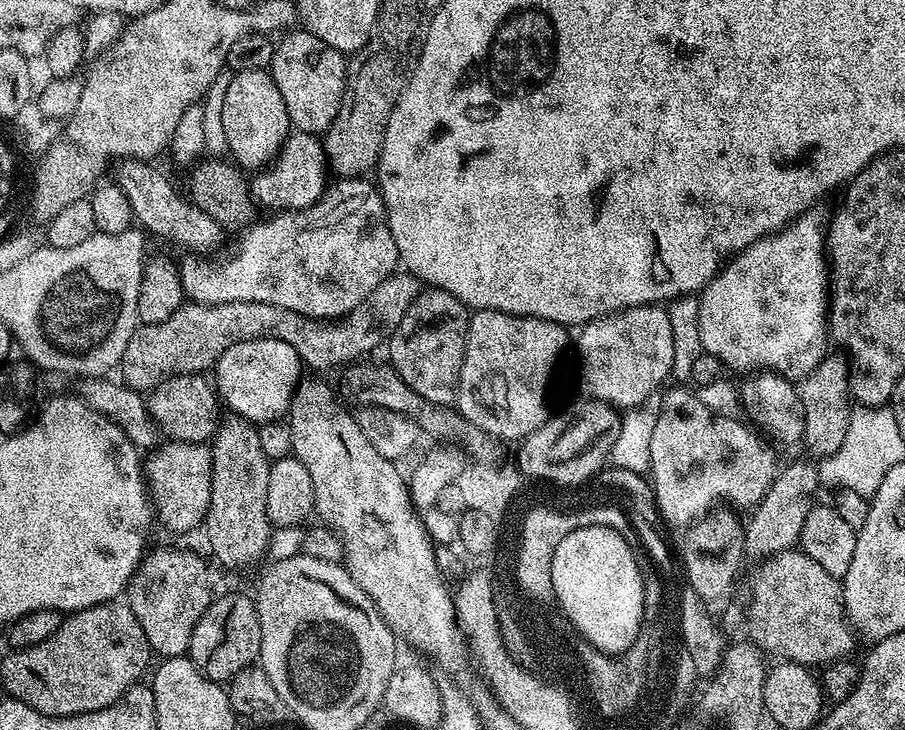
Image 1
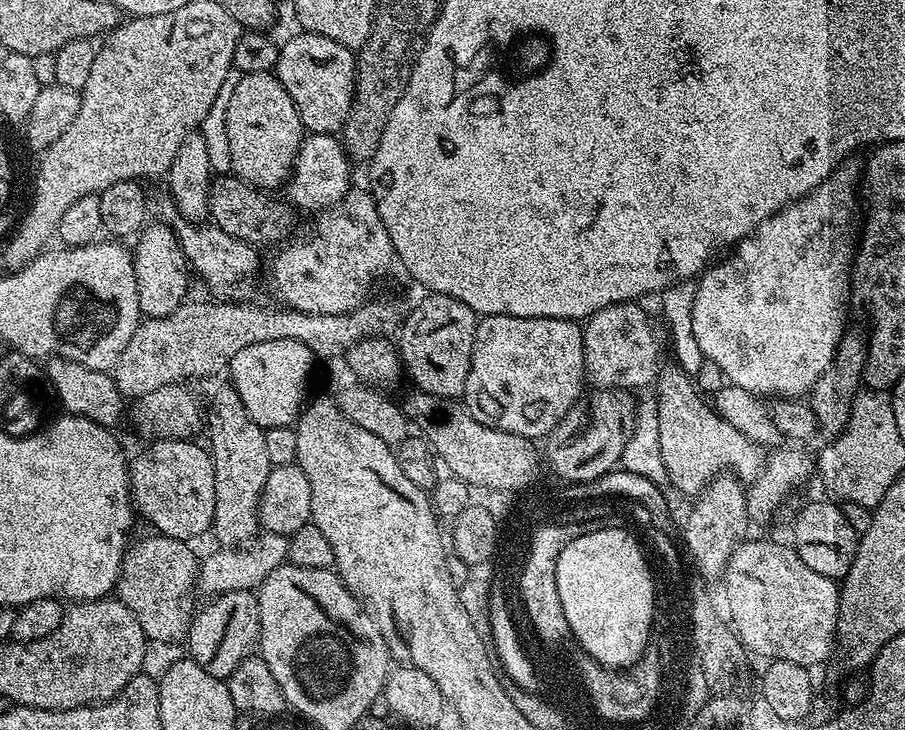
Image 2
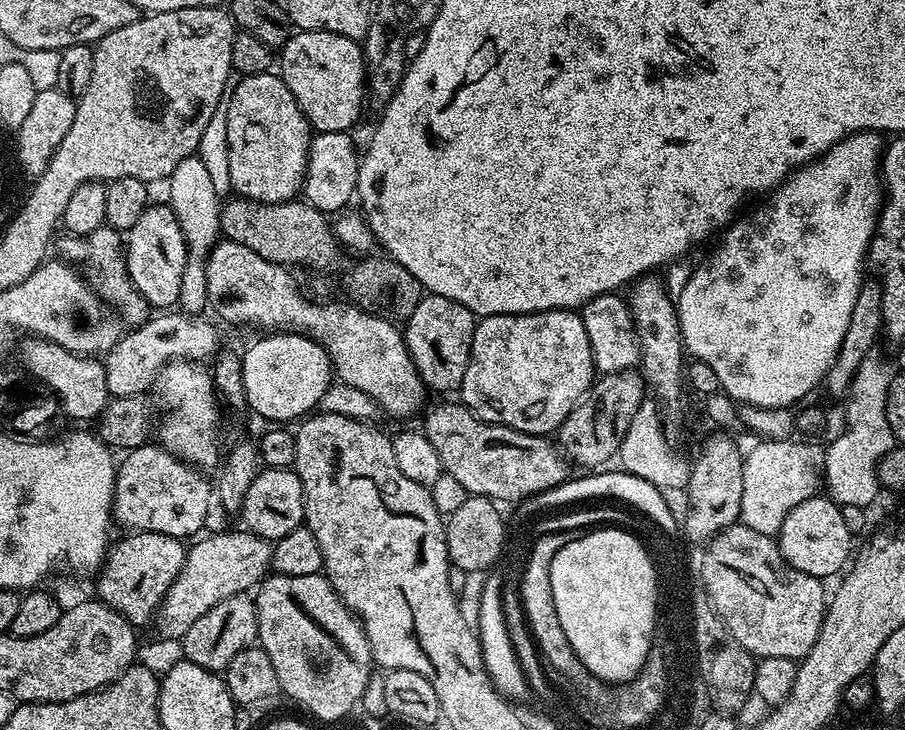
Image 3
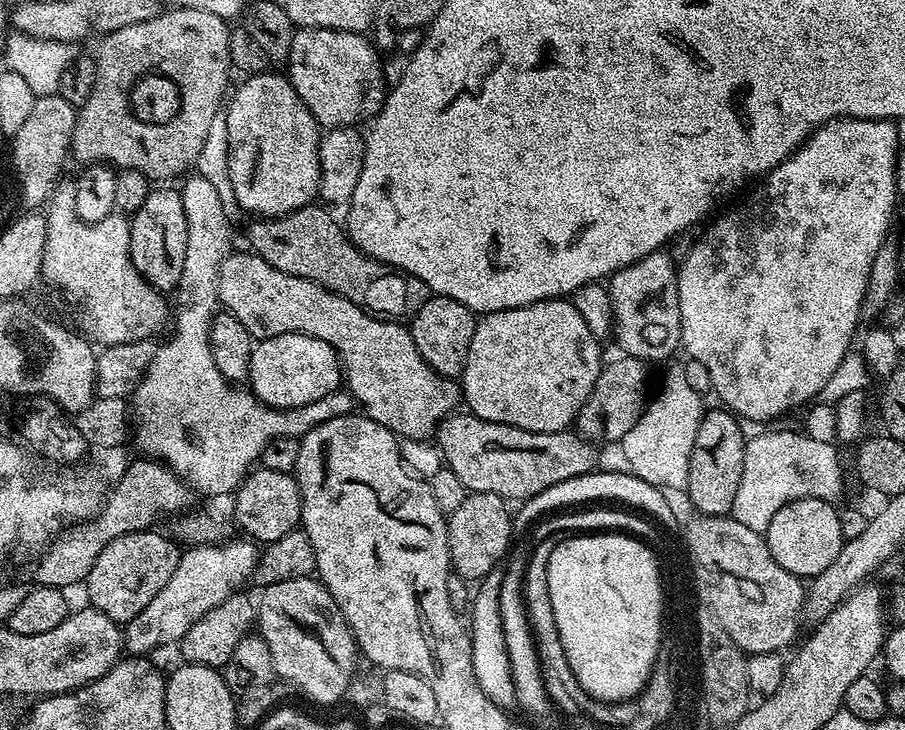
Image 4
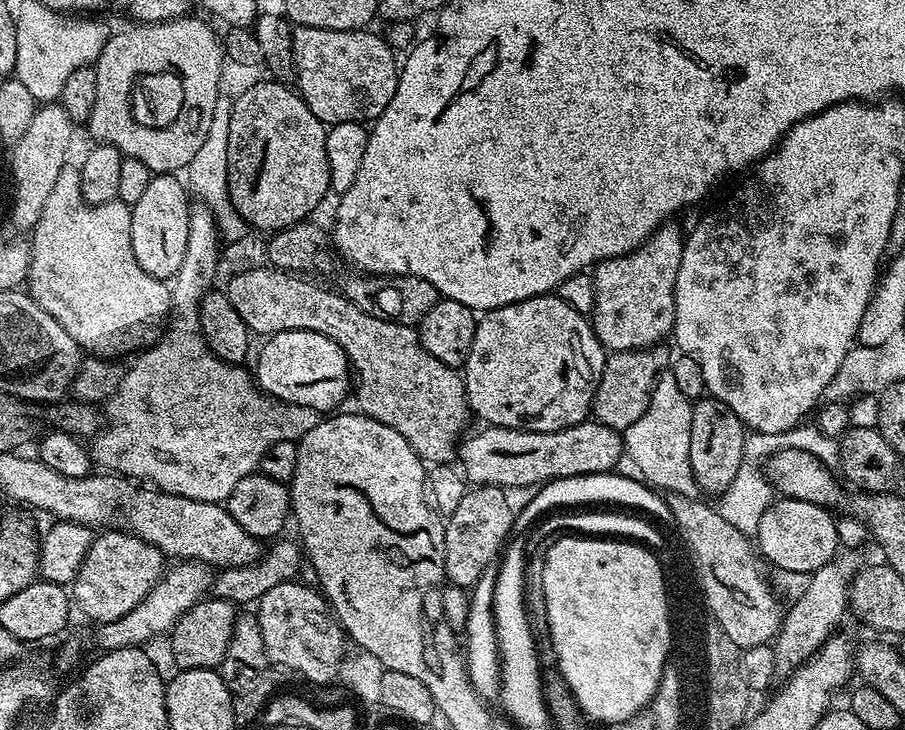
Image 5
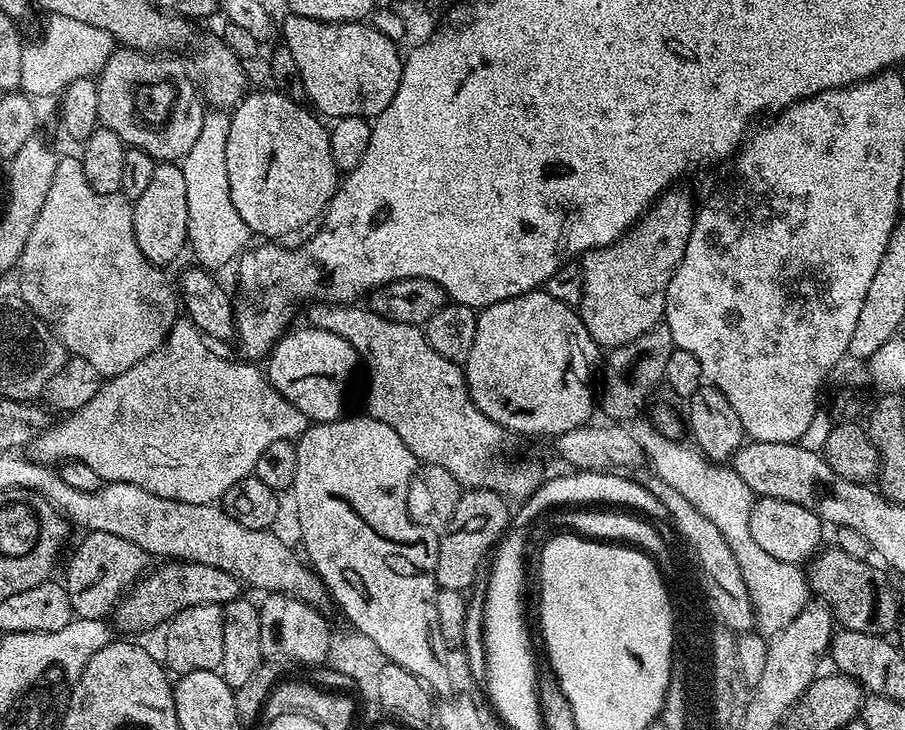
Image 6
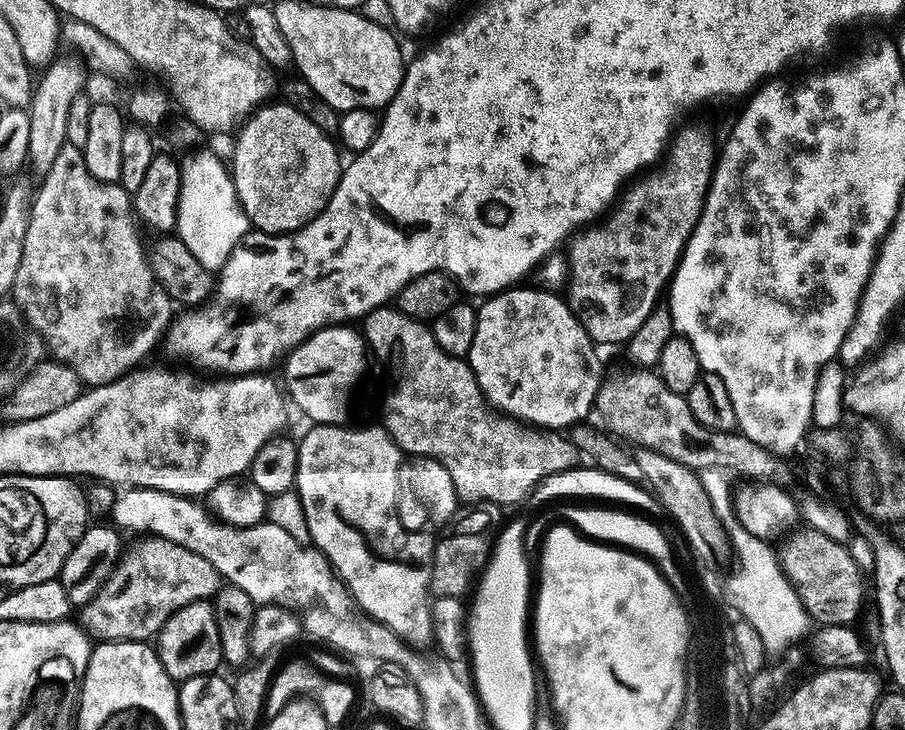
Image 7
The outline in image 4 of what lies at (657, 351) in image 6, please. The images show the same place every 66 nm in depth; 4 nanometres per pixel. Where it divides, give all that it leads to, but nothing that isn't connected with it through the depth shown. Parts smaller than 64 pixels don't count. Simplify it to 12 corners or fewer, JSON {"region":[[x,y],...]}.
{"region":[[633,356],[601,367],[574,428],[619,445],[643,414],[648,368]]}

